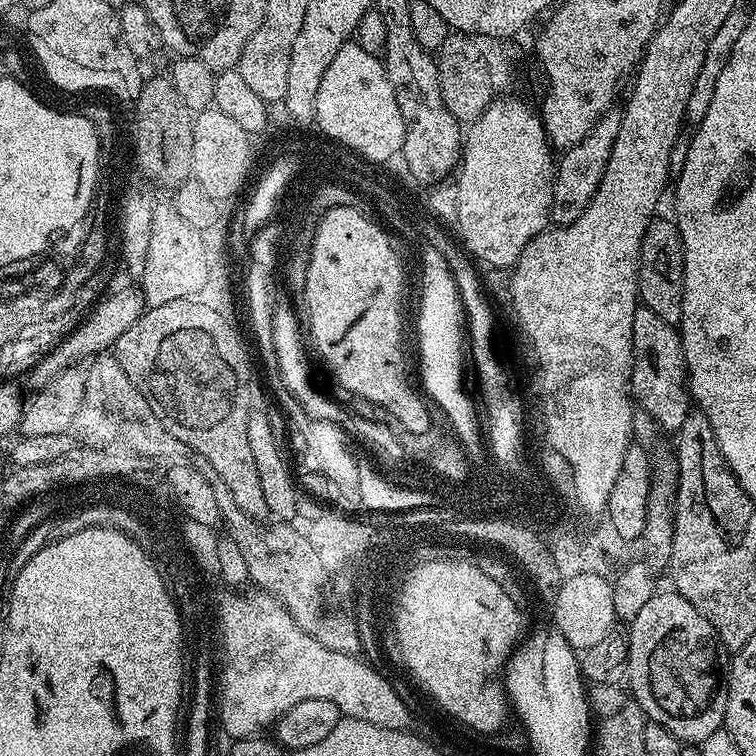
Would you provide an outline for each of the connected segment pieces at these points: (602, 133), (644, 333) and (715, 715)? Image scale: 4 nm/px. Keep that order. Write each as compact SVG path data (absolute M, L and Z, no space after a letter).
M609 110L603 118L573 148L559 157L556 166L556 181L552 191L552 210L550 220L553 225L574 222L586 210L586 206L594 198L594 190L598 190L598 182L602 182L602 174L606 170L606 162L610 162L610 150L614 150L614 138L618 138L618 126L621 113Z
M640 306L634 314L634 334L632 335L632 390L639 407L650 414L657 429L664 428L669 434L679 432L682 422L686 422L690 411L690 389L688 387L688 367L684 364L684 347L680 341L677 325L666 322L654 314L654 310Z
M675 590L668 592L657 591L642 606L638 618L634 618L627 625L628 637L628 675L627 687L630 689L631 699L643 710L645 717L658 726L666 726L670 734L674 734L681 742L688 746L699 746L710 734L724 728L724 715L728 701L728 685L726 683L726 664L720 661L722 645L716 636L714 626L686 602L686 598L679 596Z

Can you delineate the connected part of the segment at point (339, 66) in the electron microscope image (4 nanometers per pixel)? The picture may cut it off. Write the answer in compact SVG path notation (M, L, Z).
M349 42L334 54L334 62L326 66L326 74L322 74L322 86L318 86L318 106L316 107L315 127L320 127L336 144L345 144L351 148L359 148L365 158L380 166L391 161L394 154L404 146L404 119L402 110L398 110L398 98L394 94L394 86L390 86L390 78L384 69L380 56L366 54L362 46Z

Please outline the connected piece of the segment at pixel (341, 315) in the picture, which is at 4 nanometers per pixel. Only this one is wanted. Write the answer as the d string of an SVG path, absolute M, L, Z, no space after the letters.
M334 207L320 217L320 225L316 224L314 228L315 236L309 269L306 270L302 304L303 307L308 307L307 331L308 328L312 331L312 340L316 343L329 374L337 380L335 383L339 387L350 390L355 396L366 398L386 410L397 425L431 425L433 413L425 397L412 389L412 384L404 373L404 344L400 341L400 302L405 299L406 294L399 289L400 274L396 269L396 260L390 258L382 238L374 234L374 230L366 226L354 211L343 211Z

